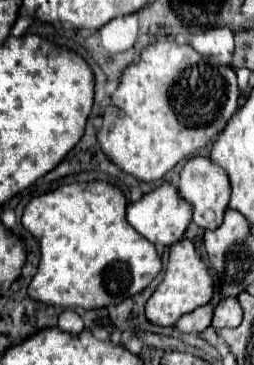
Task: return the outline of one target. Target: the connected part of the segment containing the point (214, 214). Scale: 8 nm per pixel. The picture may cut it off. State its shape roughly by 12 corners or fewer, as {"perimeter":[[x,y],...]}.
{"perimeter":[[191,158],[179,196],[203,230],[221,226],[229,180],[209,158]]}

